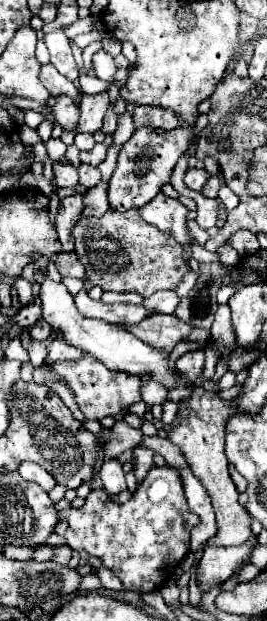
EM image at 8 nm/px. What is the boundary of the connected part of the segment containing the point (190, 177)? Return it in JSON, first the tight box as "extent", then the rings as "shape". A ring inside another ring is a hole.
{"extent":[184,167,210,191],"shape":[[[188,167],[186,173],[184,173],[184,185],[188,189],[194,189],[194,191],[200,191],[200,185],[204,185],[208,181],[210,173],[206,169],[196,169],[196,167]]]}

